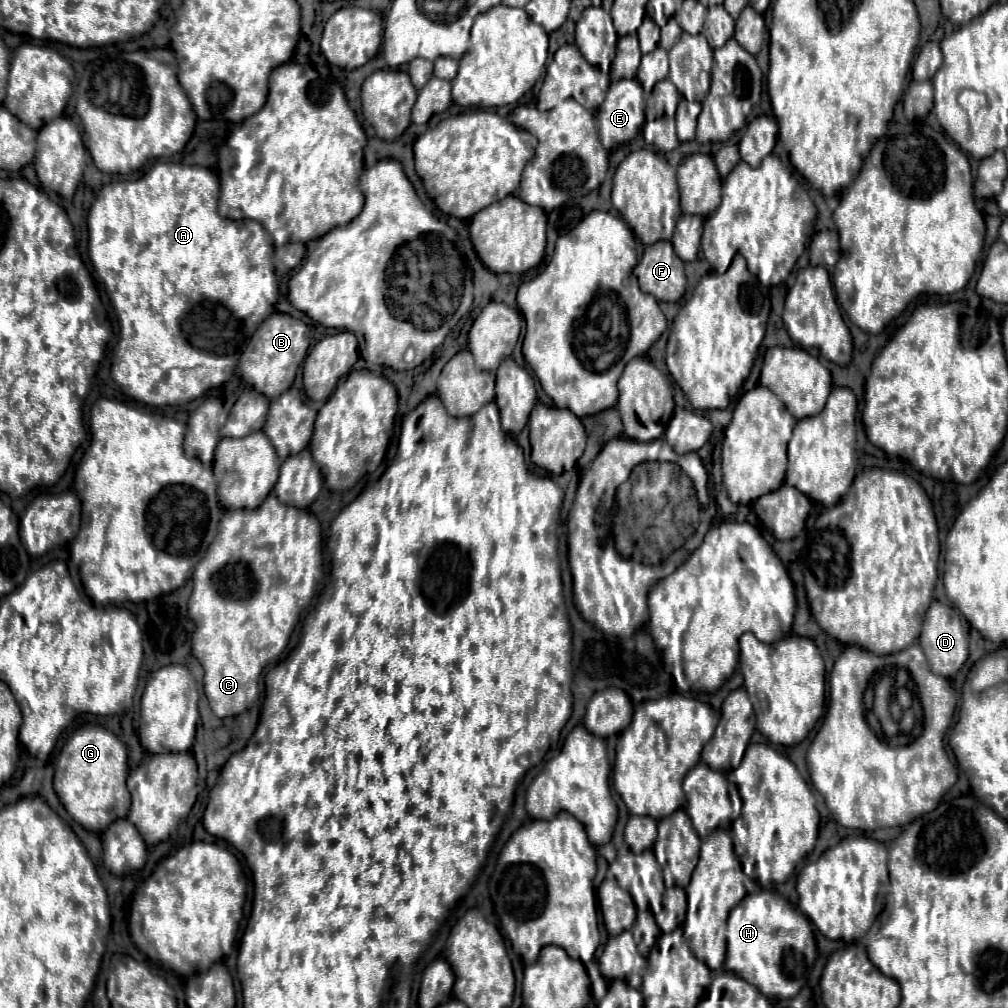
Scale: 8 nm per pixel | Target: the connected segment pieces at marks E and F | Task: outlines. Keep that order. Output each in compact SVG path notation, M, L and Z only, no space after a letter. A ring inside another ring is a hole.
M613 81L603 105L596 112L595 120L605 149L613 149L635 139L645 123L645 101L639 81Z
M657 241L657 245L645 249L633 273L643 293L651 293L657 301L679 301L687 287L683 265L671 241Z

